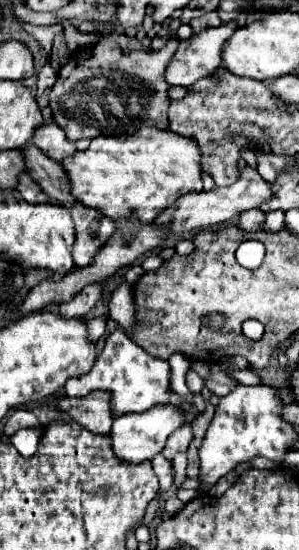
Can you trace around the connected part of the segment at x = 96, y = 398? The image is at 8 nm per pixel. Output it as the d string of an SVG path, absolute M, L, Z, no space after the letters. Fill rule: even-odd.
M87 394L83 398L61 398L59 408L69 412L71 418L93 434L109 434L113 424L111 398L107 394Z

